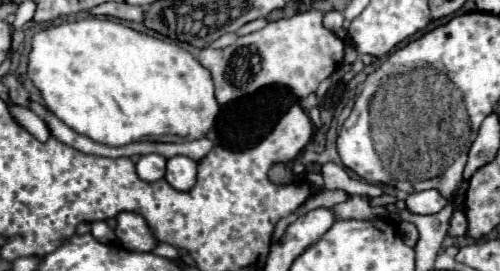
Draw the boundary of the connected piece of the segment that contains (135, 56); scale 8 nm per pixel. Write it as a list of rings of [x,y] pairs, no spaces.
[[[98,17],[50,27],[32,37],[28,75],[40,89],[46,107],[76,133],[104,145],[128,145],[136,141],[174,143],[172,137],[202,139],[212,129],[220,105],[214,97],[214,83],[186,49],[138,33],[122,23]]]

